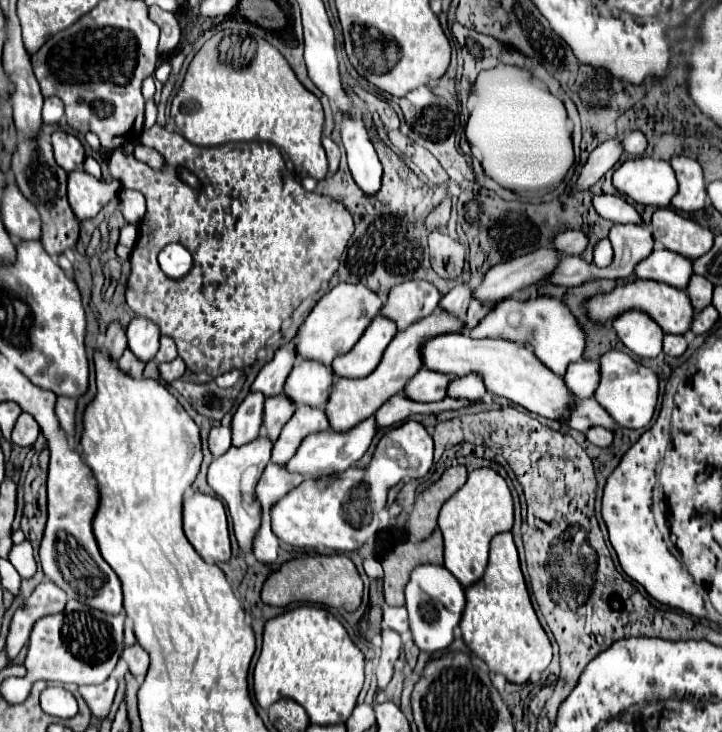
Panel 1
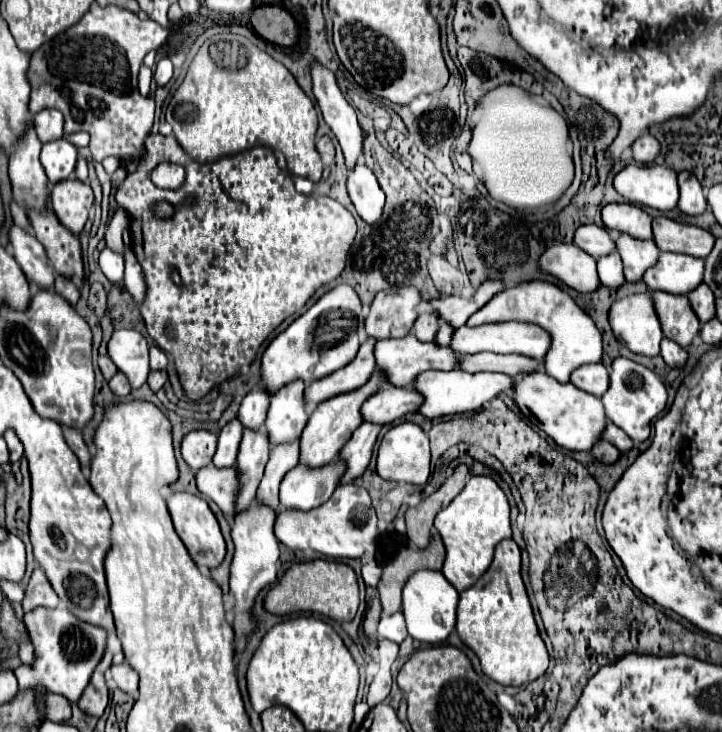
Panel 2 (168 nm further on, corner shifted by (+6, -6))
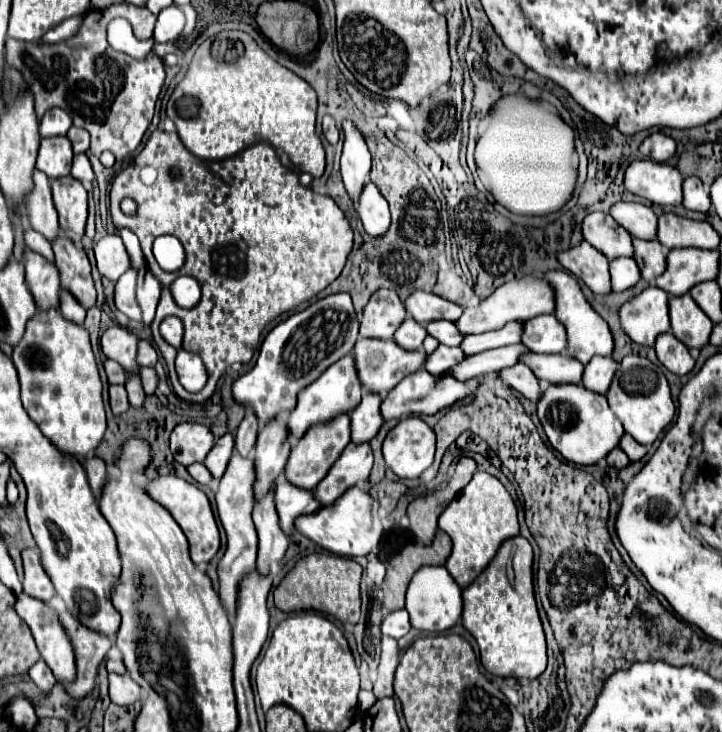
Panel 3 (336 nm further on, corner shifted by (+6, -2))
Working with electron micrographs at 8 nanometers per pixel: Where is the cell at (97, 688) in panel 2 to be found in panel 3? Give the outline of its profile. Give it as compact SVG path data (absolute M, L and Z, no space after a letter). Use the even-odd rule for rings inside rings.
M57 605L57 615L61 617L61 625L69 635L69 641L73 643L77 659L77 679L73 679L73 683L65 683L65 691L69 697L81 699L95 687L97 665L103 661L111 641L105 635L83 627L63 605Z

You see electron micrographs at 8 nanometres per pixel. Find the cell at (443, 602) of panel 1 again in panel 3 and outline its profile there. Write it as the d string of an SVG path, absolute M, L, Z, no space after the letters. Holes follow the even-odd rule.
M421 567L407 589L405 609L411 615L411 625L419 631L445 631L461 619L461 589L445 567Z

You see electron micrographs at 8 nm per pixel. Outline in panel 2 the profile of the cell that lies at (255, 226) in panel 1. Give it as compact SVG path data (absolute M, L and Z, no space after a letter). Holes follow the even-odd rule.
M149 133L147 139L145 139L145 149L143 149L143 157L141 157L141 165L137 169L137 173L129 173L125 177L125 181L119 185L117 193L115 193L115 199L119 203L119 207L127 209L129 215L131 215L131 249L137 257L137 261L141 263L143 267L143 273L145 273L145 283L147 283L147 293L145 293L145 299L143 303L139 305L139 313L145 321L145 327L147 327L147 333L155 339L155 343L167 353L173 357L175 361L175 367L179 371L179 379L183 383L183 389L185 393L189 395L189 399L201 399L211 387L219 385L223 379L231 377L235 371L239 371L243 365L249 365L257 353L257 349L261 347L261 343L269 337L269 333L273 333L289 315L293 315L295 311L299 311L307 299L325 283L333 281L335 277L341 275L343 267L345 267L345 261L347 261L347 253L349 253L349 247L353 243L353 237L357 233L357 225L355 225L355 219L353 215L343 207L339 205L337 201L333 201L331 197L311 197L311 195L303 195L303 193L297 193L295 187L293 187L293 179L283 173L279 167L277 167L277 159L273 155L273 151L269 147L253 147L249 151L243 151L243 153L235 153L235 155L229 155L229 157L221 157L217 159L213 165L211 163L197 163L193 161L185 151L183 147L177 143L177 139L173 135L169 137L163 137L161 133ZM161 161L175 161L179 163L181 167L185 167L185 183L179 187L179 189L157 189L151 179L149 179L149 171L161 163ZM187 197L193 197L195 203L191 205L183 205ZM155 201L169 201L177 207L175 215L167 221L159 221L153 217L151 213L151 205ZM175 267L179 273L181 273L181 279L183 279L183 287L177 287L171 277L169 277L169 269Z

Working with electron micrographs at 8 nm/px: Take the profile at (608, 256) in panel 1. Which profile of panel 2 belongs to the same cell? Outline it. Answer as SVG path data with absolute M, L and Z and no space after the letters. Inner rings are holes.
M617 251L597 259L597 273L599 273L601 283L607 287L617 289L623 285L623 265L621 265L621 257L617 255Z

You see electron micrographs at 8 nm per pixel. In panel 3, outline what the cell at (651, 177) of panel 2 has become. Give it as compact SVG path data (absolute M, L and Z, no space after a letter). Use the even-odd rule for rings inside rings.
M637 159L625 171L625 187L657 205L681 205L683 175L677 167Z

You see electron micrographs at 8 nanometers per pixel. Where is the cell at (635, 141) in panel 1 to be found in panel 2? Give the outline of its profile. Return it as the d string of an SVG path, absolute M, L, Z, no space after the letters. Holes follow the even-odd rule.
M645 133L639 139L635 139L635 143L631 145L631 149L633 149L633 159L637 163L647 165L647 163L653 163L653 159L657 157L657 153L659 153L661 147L659 147L659 141L653 135Z

